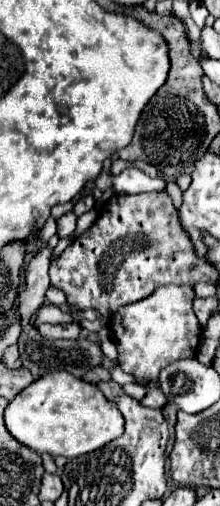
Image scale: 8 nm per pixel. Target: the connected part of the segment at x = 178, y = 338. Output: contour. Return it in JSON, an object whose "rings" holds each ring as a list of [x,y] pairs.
{"rings":[[[161,286],[153,294],[121,306],[113,318],[111,328],[117,338],[119,366],[123,372],[133,374],[139,384],[157,380],[159,370],[167,364],[195,356],[201,340],[201,324],[193,312],[193,286]]]}

